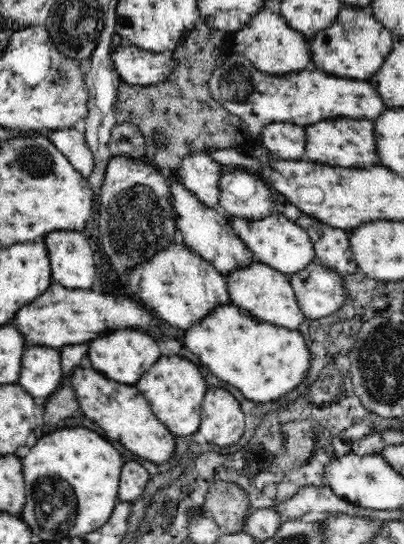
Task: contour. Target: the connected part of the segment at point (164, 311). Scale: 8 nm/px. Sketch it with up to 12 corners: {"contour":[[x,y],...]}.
{"contour":[[179,239],[126,273],[181,332],[232,303],[226,276]]}

